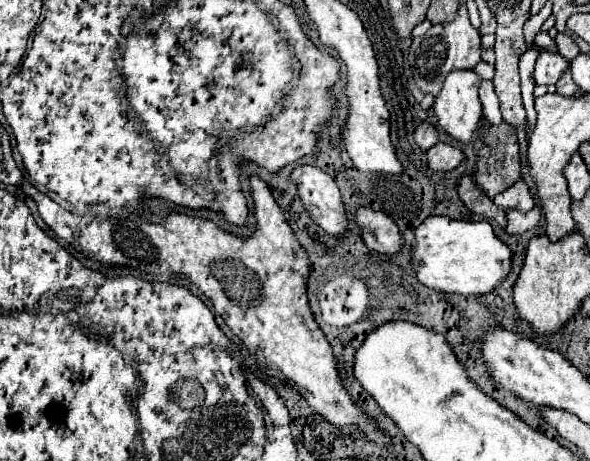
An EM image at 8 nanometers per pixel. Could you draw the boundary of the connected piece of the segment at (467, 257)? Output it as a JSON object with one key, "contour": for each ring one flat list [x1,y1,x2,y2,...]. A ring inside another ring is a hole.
{"contour":[[427,217,413,229,415,243,411,247,411,267,417,281,425,287,459,293,483,295,503,281,511,269,511,249,501,243,487,221,457,221,451,217]]}

